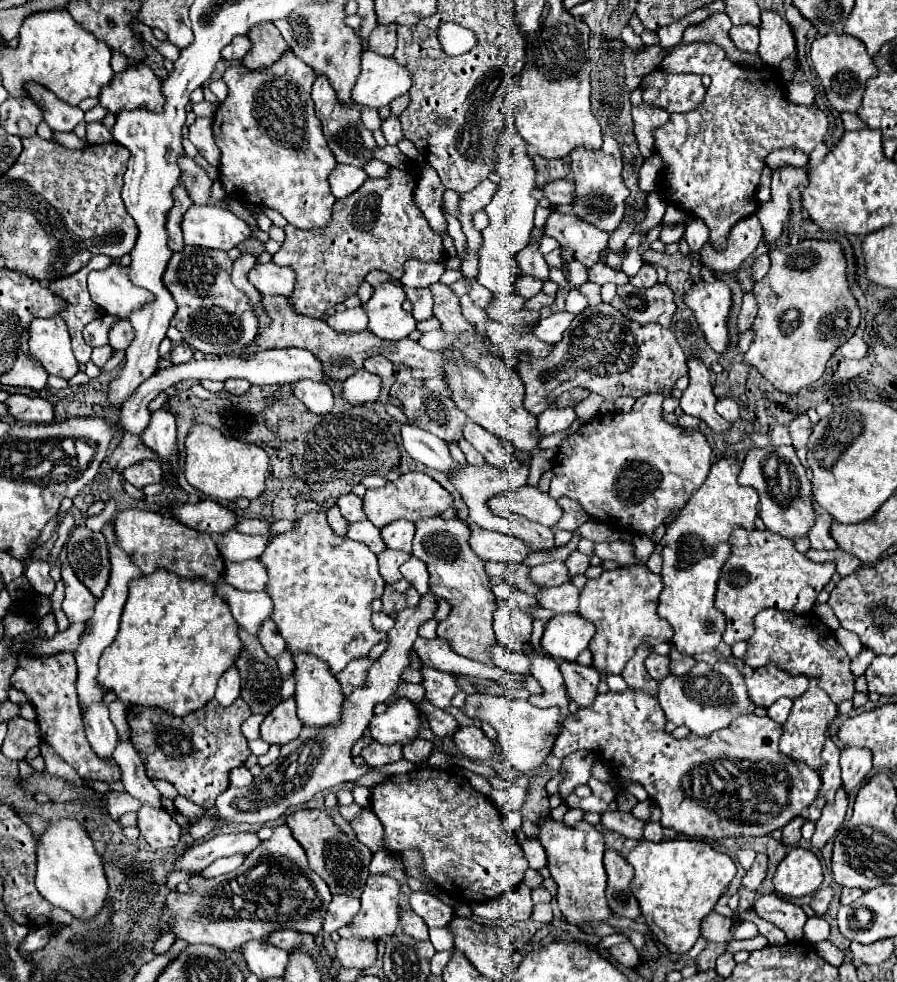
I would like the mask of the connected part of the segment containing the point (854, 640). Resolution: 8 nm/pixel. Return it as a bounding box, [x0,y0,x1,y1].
[836,629,862,659]

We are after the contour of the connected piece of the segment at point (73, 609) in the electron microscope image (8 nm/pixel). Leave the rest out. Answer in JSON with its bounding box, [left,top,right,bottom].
[62,565,96,623]

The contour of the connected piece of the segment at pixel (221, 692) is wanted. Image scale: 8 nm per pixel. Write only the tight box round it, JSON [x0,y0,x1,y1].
[214,667,240,705]

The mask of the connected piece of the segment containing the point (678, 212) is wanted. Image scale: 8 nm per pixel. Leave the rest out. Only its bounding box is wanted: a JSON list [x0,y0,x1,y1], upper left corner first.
[662,204,687,225]

